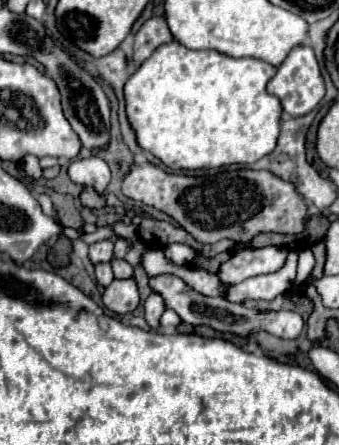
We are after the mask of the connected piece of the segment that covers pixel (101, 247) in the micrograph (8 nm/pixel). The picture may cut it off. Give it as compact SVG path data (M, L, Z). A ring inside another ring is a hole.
M108 240L92 244L92 246L90 246L90 262L92 262L92 264L110 262L110 260L112 260L112 248L114 248L114 244L108 242Z

